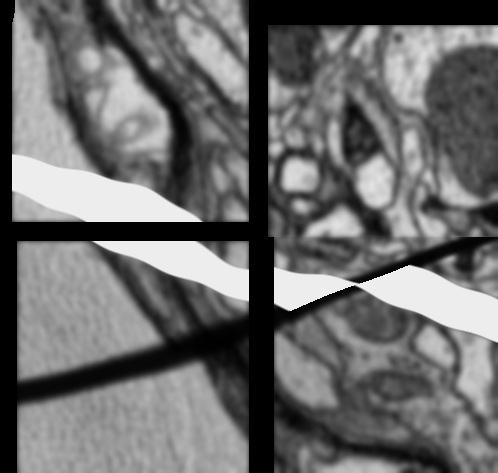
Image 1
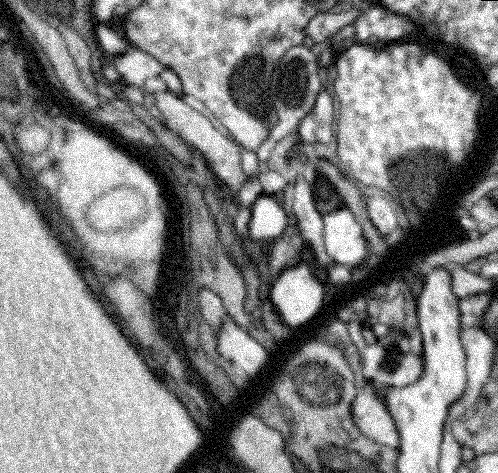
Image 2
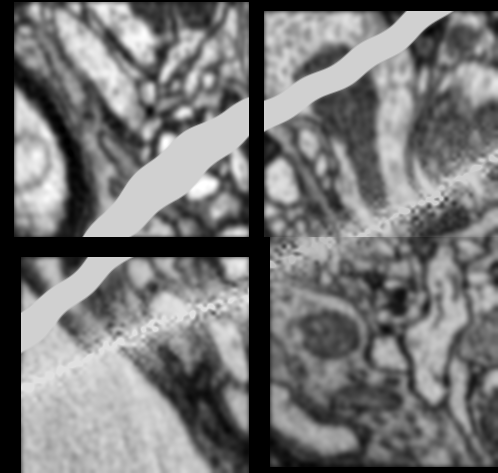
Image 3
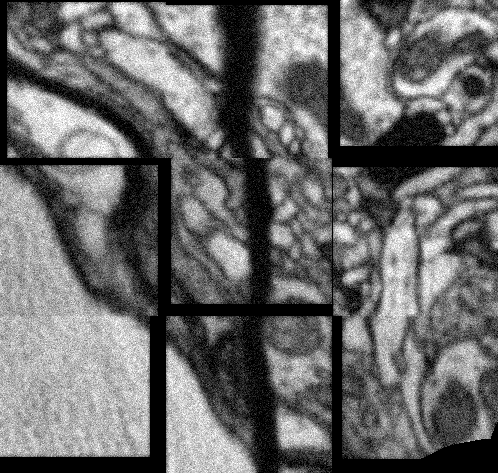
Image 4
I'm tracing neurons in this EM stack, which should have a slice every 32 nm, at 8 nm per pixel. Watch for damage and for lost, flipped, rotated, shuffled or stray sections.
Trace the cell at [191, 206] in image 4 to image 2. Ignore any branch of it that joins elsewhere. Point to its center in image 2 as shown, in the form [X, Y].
[212, 310]

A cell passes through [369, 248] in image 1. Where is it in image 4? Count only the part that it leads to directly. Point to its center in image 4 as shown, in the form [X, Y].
[277, 235]

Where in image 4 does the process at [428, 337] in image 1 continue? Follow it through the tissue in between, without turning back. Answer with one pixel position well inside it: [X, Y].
[356, 335]

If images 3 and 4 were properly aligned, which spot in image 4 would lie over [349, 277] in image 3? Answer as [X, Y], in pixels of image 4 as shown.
[310, 256]

